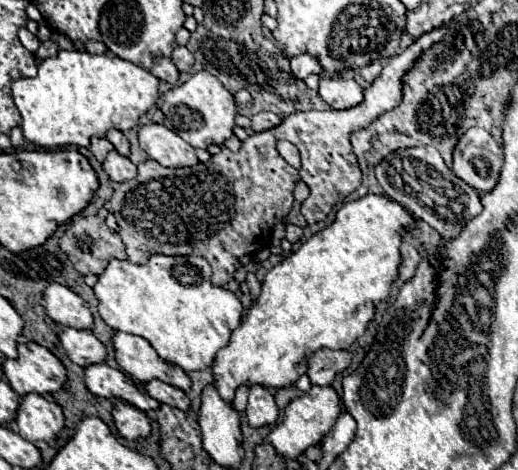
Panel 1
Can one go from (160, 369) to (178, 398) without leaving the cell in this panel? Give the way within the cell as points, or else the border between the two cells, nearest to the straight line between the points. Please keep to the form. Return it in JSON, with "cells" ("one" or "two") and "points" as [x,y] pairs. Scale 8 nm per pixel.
{"cells":"two","points":[[142,385],[157,379],[171,384],[171,386],[176,386],[186,393]]}

